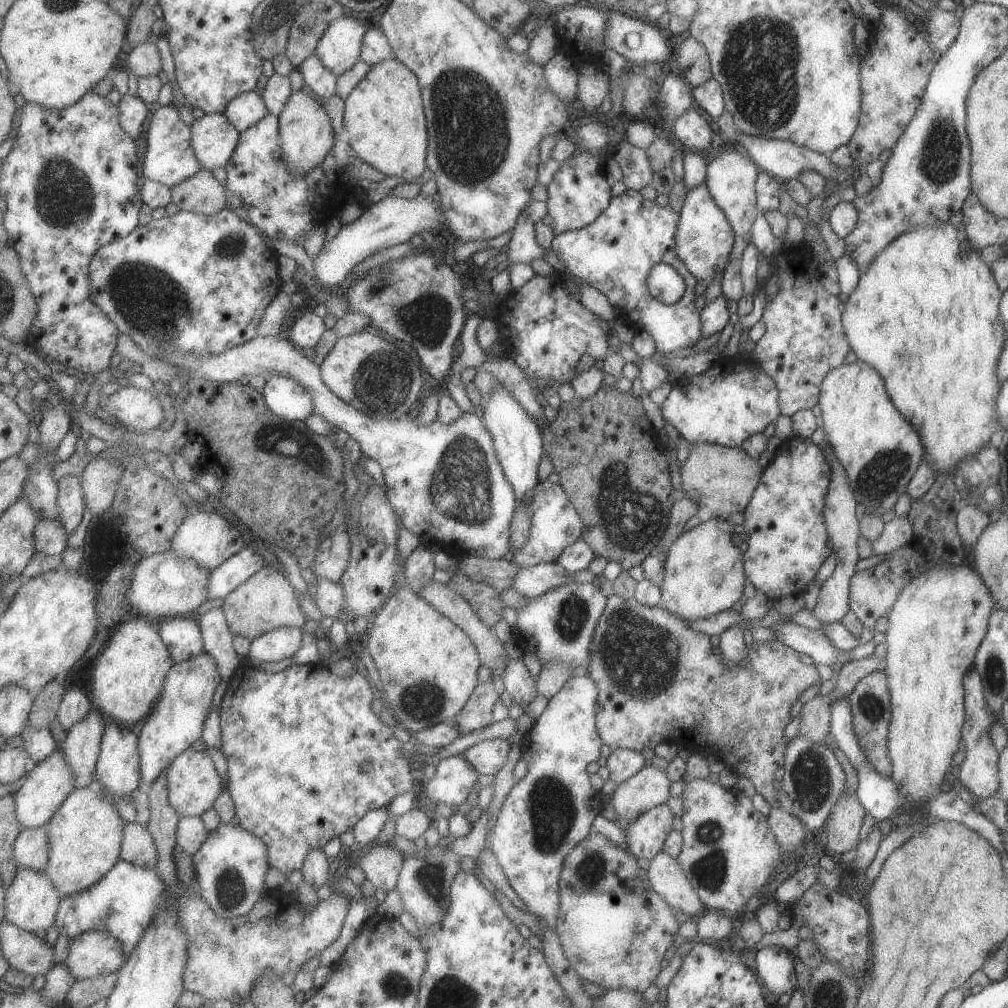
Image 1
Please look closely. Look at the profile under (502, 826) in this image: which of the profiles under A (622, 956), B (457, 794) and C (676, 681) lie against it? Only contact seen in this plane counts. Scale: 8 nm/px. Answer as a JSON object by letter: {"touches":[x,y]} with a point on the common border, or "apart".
{"A":{"touches":[559,879]},"B":"apart","C":{"touches":[597,707]}}

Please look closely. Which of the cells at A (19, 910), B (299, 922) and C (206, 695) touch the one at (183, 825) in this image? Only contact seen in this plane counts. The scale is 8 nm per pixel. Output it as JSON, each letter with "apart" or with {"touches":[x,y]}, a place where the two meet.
{"A":"apart","B":{"touches":[176,830]},"C":"apart"}

